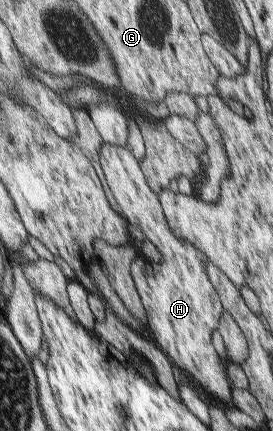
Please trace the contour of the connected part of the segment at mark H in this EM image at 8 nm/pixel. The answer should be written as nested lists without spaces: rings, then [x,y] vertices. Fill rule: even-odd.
[[[102,144],[101,174],[115,204],[123,209],[128,221],[138,226],[145,237],[162,251],[164,263],[148,261],[139,255],[132,263],[132,277],[142,297],[148,322],[160,347],[170,355],[186,376],[200,383],[208,393],[231,403],[228,362],[214,347],[212,333],[219,330],[226,313],[206,263],[208,255],[190,241],[182,241],[170,227],[161,196],[154,191],[139,157],[127,147]]]

